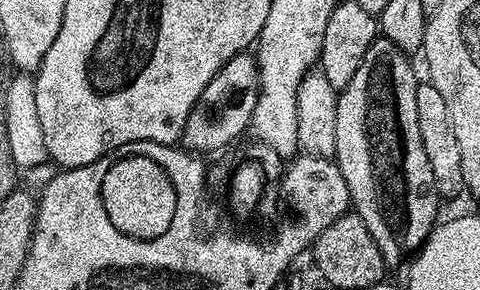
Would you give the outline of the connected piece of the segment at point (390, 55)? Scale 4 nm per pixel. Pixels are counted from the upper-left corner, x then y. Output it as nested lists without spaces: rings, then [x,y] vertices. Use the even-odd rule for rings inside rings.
[[[377,36],[362,59],[362,67],[346,88],[338,93],[338,124],[336,133],[336,166],[346,179],[350,191],[351,208],[366,223],[366,231],[374,235],[378,251],[382,251],[385,266],[403,266],[413,255],[420,252],[424,240],[431,235],[437,224],[436,212],[442,198],[434,183],[434,171],[430,171],[430,159],[422,148],[422,134],[418,131],[418,91],[416,69],[411,65],[409,54],[402,52],[390,39]]]

